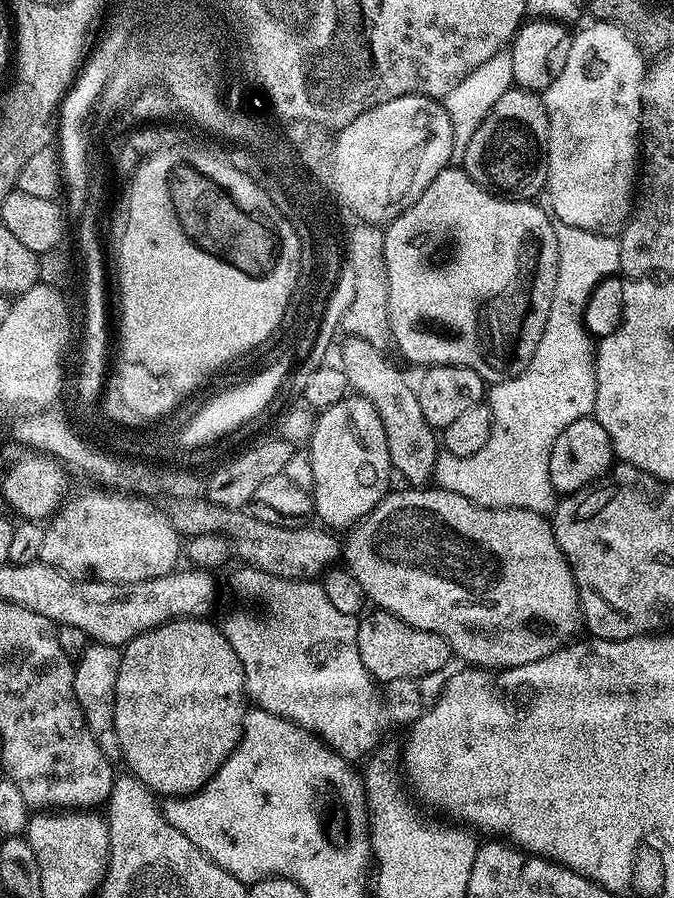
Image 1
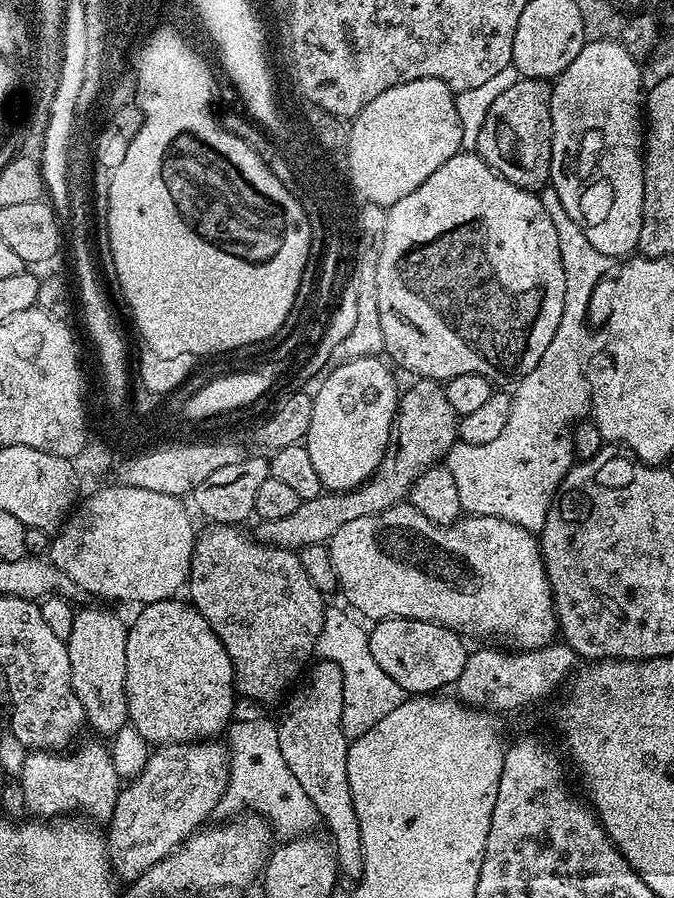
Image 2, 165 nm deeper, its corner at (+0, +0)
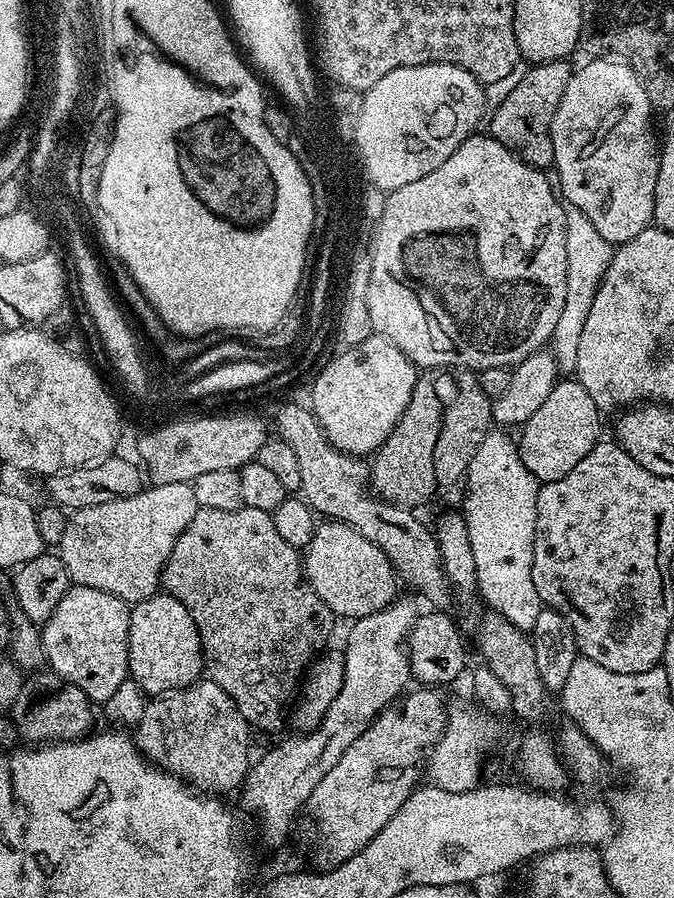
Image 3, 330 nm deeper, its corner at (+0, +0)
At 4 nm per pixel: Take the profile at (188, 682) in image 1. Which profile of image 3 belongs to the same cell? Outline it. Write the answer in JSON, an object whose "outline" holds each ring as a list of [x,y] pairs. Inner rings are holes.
{"outline":[[[167,594],[147,596],[131,605],[128,614],[128,675],[149,697],[171,692],[173,688],[184,688],[201,679],[204,654],[200,650],[200,635],[190,618],[190,610],[178,602],[178,598]]]}

